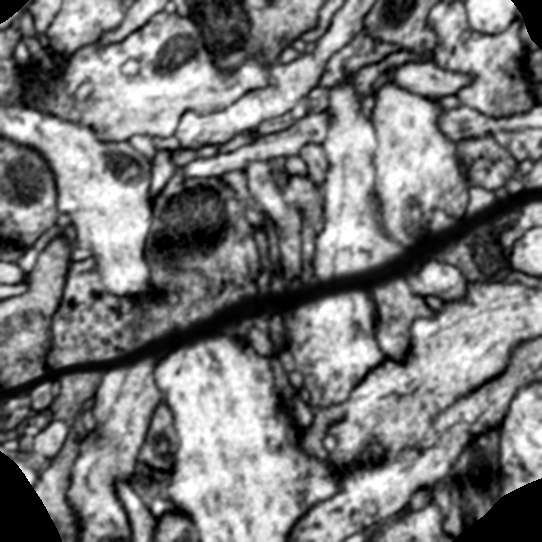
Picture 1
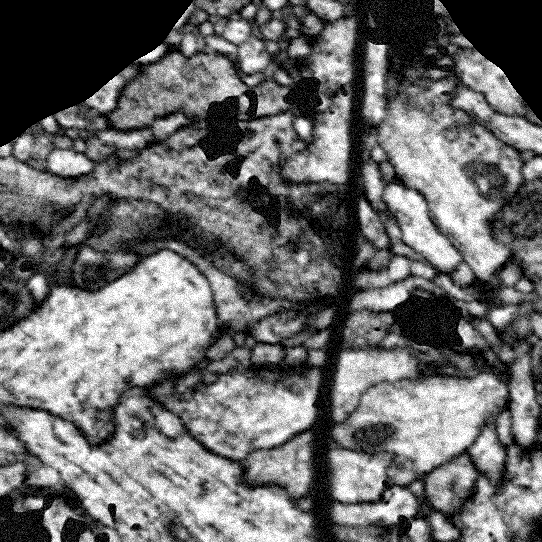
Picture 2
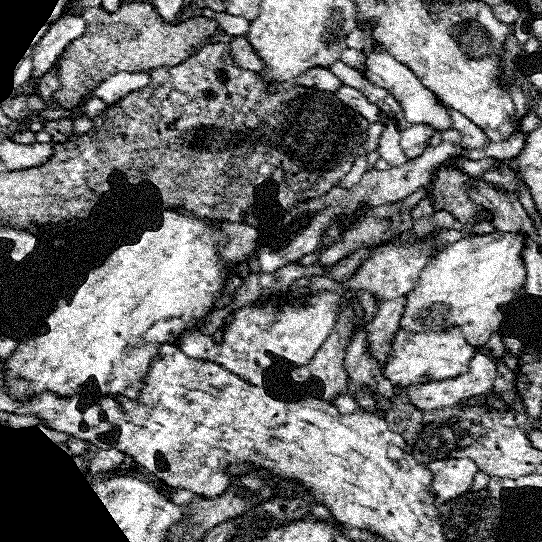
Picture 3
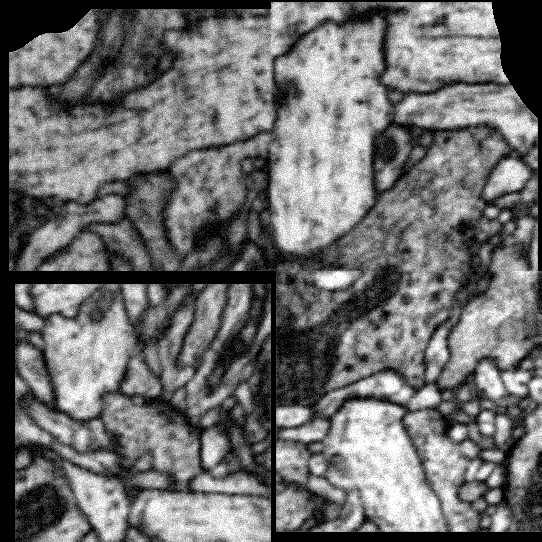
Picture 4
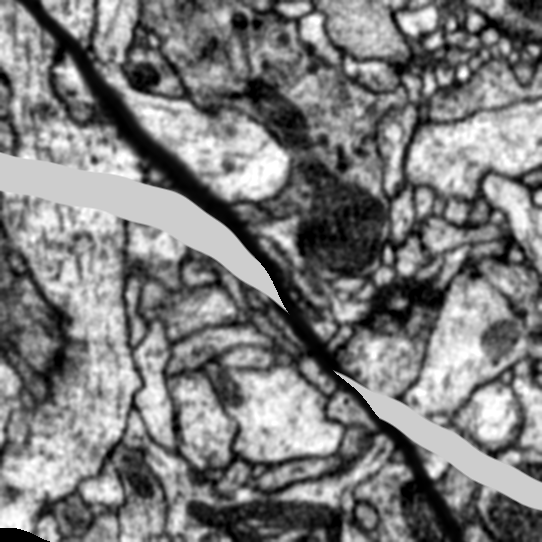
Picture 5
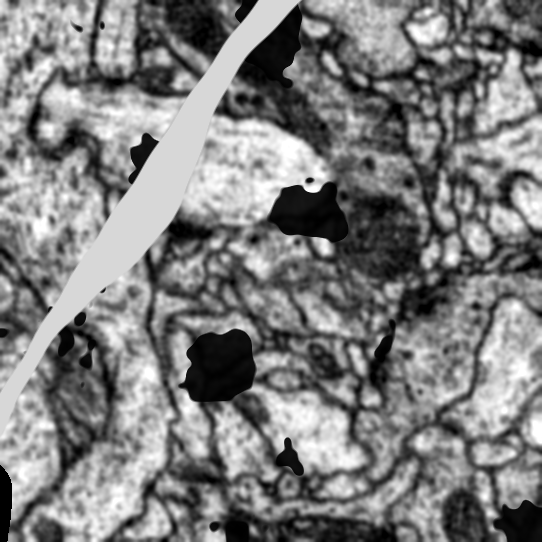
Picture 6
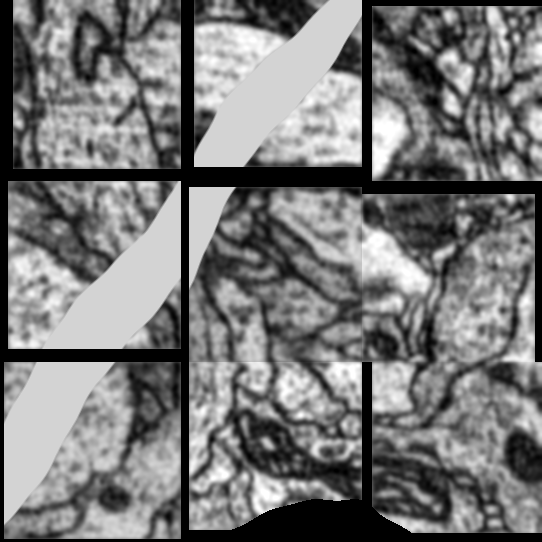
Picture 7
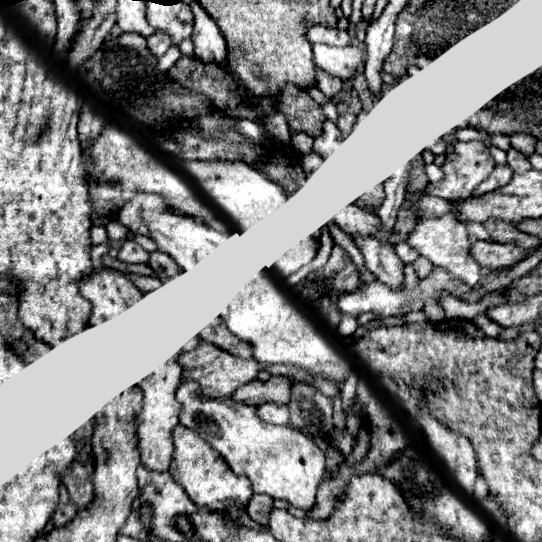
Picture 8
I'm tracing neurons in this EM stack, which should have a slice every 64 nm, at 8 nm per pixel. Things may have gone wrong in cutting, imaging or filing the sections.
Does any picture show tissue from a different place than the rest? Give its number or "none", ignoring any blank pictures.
none

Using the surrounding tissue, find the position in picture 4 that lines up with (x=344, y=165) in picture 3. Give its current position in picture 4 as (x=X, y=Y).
(x=257, y=380)

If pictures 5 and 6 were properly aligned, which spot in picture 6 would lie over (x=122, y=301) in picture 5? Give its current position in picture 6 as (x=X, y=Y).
(x=146, y=333)

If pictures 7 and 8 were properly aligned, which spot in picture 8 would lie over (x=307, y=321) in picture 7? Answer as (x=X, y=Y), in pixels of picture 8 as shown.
(x=215, y=382)

